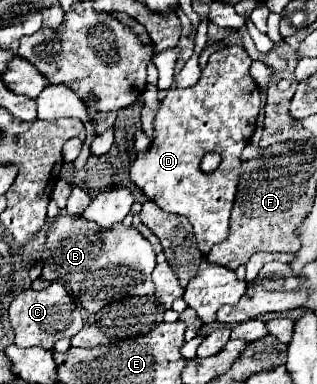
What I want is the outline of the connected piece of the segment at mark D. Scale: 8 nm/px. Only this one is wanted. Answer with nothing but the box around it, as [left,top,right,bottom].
[130,46,260,252]

